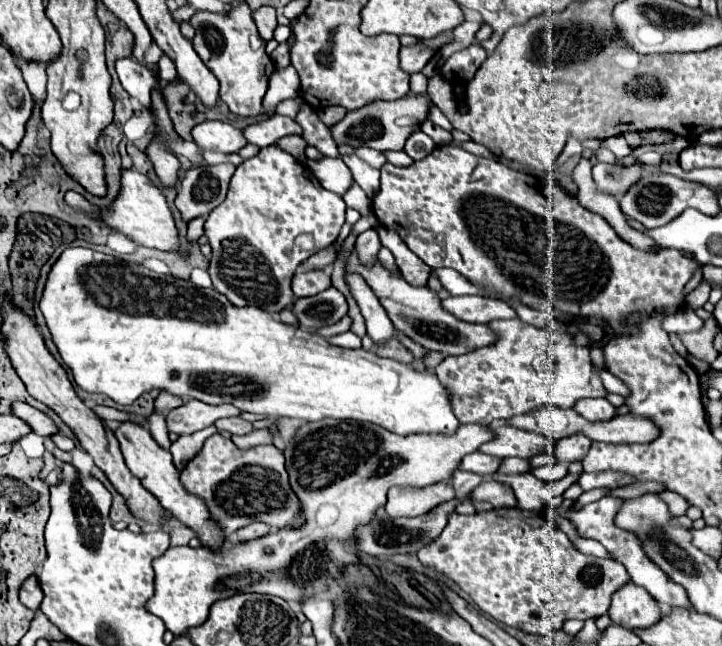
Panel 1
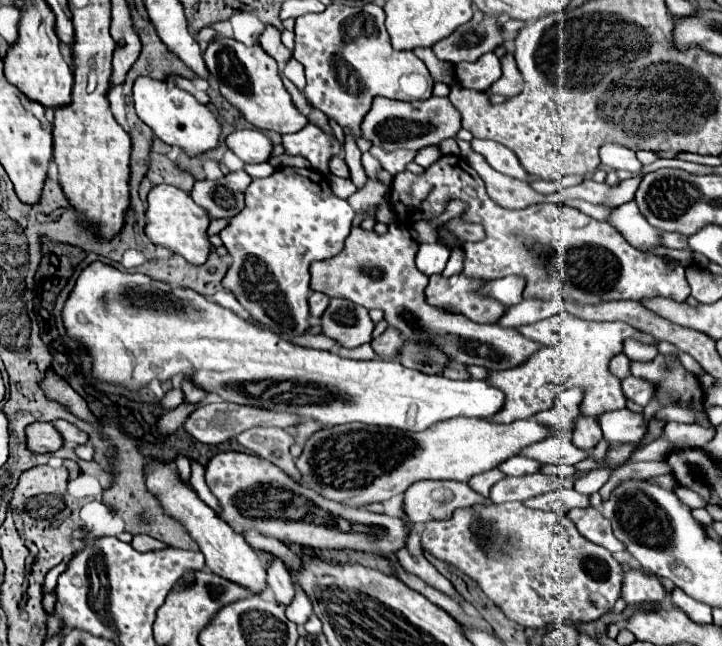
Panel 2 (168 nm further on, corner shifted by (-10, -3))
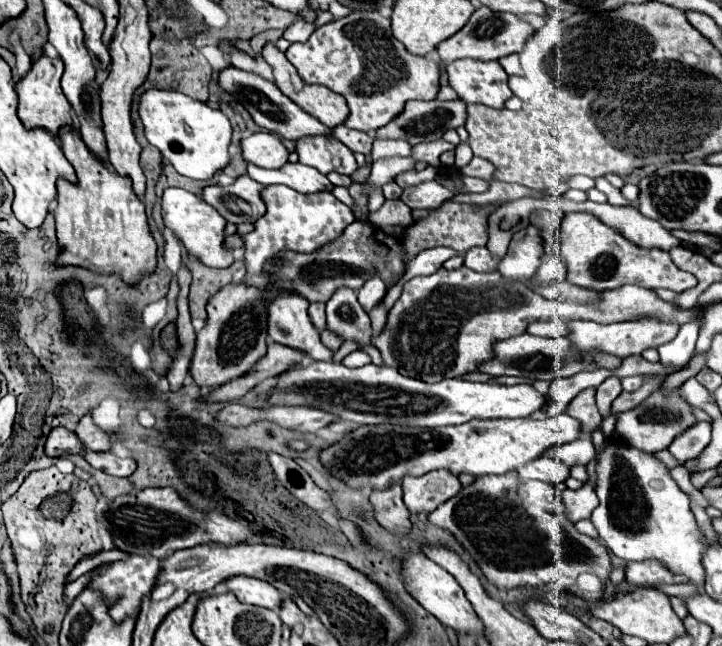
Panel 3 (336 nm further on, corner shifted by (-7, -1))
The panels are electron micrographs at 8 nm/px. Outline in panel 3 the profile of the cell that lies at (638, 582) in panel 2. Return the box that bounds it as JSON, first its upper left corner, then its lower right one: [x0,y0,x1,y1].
[626,559,688,587]

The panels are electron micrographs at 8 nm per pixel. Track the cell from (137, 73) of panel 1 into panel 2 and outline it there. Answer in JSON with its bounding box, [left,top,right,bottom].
[133,77,221,155]

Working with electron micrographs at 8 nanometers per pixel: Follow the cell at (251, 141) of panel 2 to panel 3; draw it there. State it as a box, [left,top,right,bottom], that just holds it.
[242,133,288,169]

